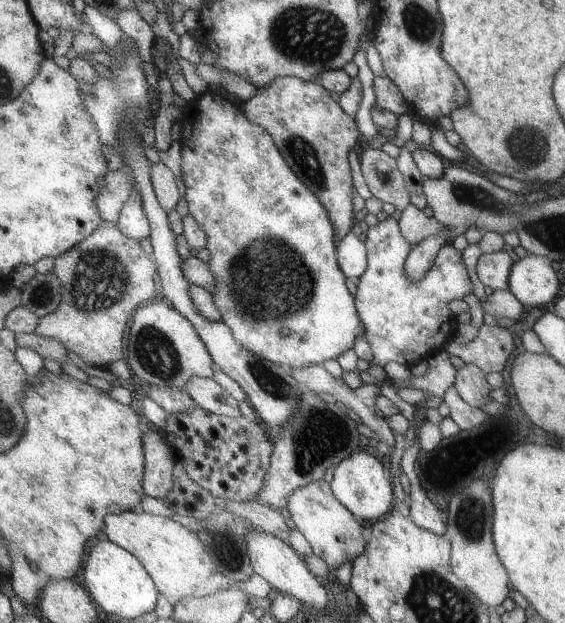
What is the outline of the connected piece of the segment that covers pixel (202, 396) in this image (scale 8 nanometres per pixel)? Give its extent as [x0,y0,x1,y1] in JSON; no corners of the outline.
[183,377,242,418]

